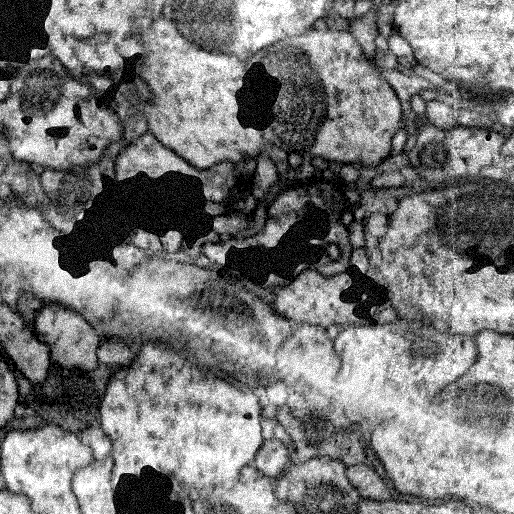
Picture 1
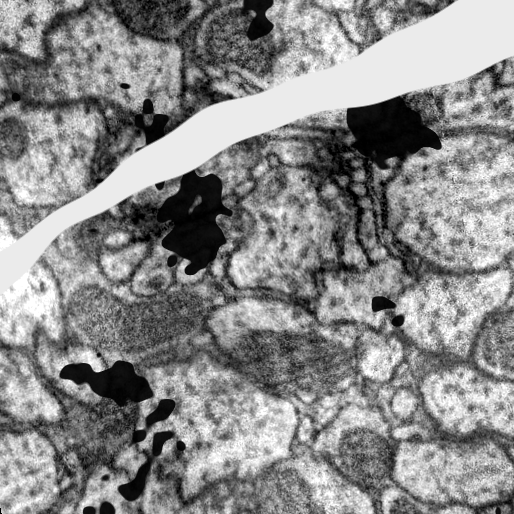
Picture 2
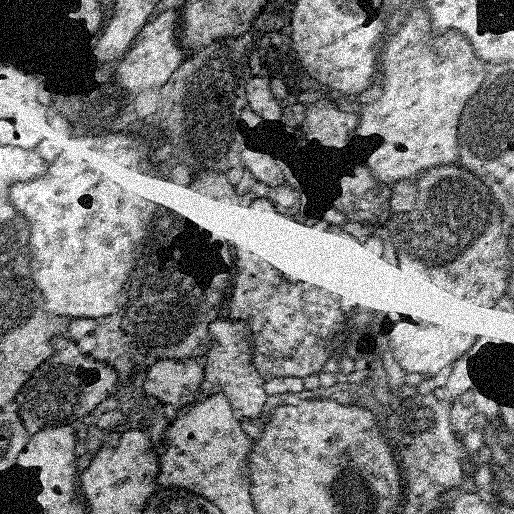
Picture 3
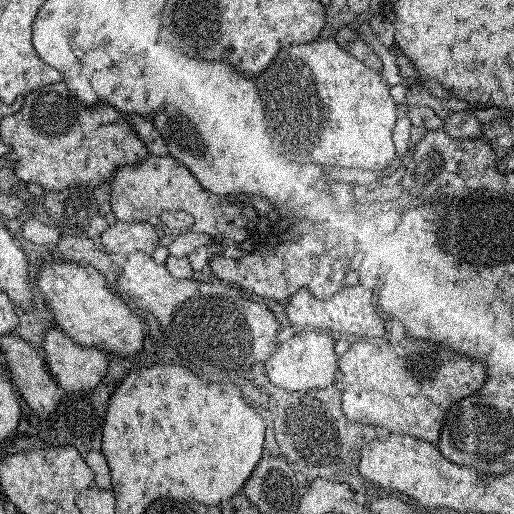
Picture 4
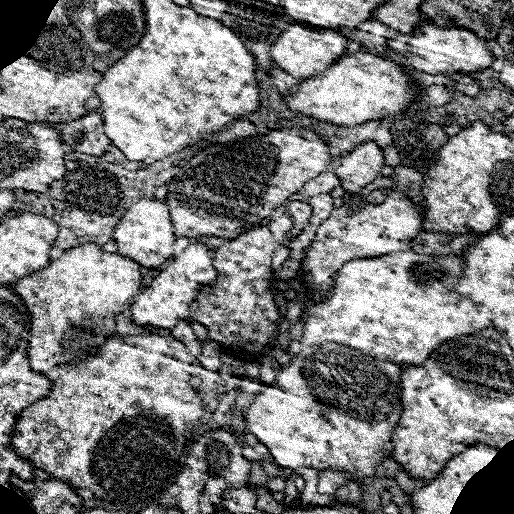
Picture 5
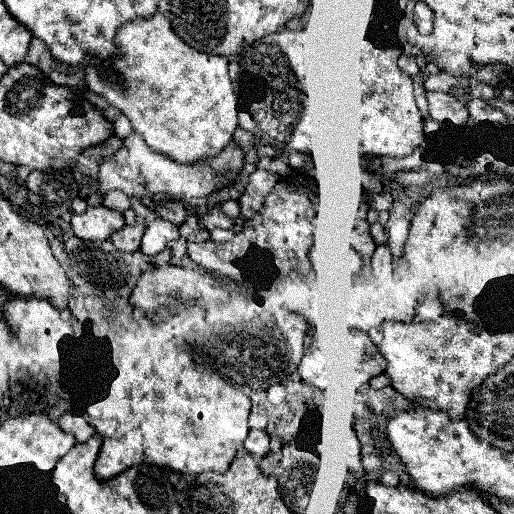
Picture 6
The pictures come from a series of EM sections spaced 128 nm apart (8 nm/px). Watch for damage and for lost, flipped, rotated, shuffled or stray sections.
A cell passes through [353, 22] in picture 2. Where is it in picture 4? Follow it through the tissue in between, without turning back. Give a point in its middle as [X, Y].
[460, 126]

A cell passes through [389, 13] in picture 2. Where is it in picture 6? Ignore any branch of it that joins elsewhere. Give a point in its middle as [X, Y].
[481, 111]

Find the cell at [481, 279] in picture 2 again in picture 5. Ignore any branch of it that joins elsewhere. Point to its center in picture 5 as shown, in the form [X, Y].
[73, 303]

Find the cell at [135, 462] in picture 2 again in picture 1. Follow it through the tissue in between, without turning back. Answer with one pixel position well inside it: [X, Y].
[93, 437]

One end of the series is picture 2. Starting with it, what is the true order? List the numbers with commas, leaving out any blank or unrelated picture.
2, 3, 6, 1, 5, 4

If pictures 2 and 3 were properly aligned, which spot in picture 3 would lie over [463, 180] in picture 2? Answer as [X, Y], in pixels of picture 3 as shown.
[352, 472]

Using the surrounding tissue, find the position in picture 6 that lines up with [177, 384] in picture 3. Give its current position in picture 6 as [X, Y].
[366, 360]

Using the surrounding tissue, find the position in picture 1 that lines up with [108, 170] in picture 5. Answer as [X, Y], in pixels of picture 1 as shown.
[287, 431]

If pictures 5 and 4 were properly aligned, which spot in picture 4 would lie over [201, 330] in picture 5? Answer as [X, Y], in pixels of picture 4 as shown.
[358, 261]

